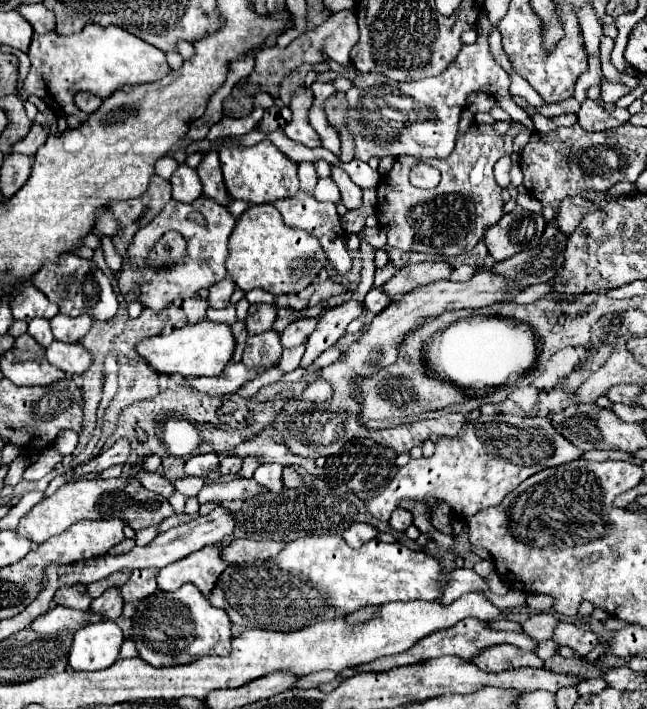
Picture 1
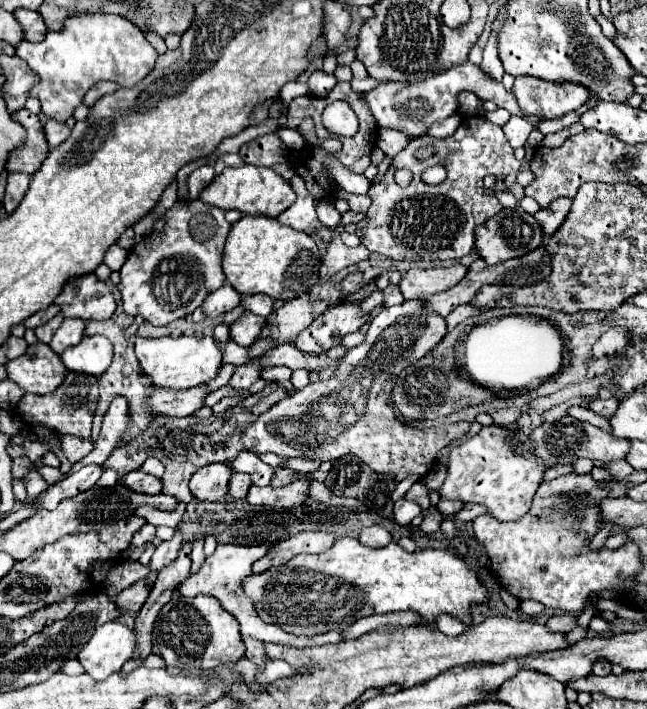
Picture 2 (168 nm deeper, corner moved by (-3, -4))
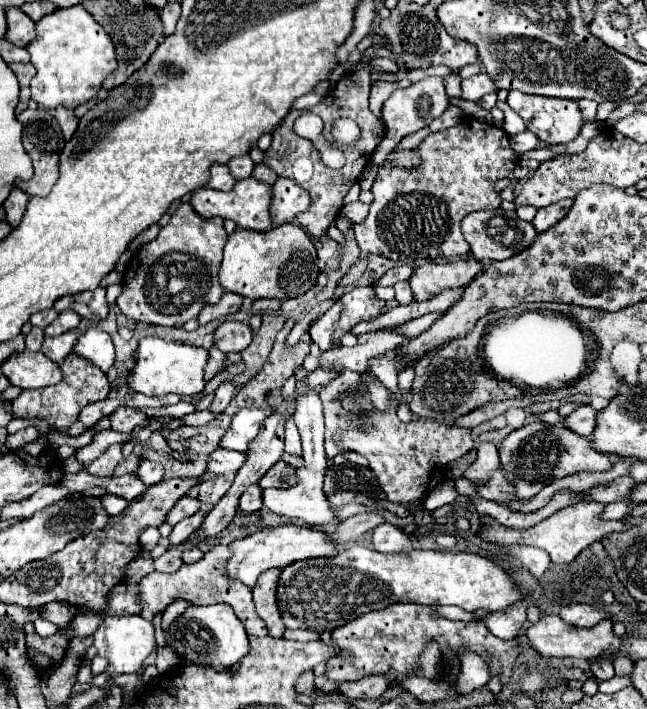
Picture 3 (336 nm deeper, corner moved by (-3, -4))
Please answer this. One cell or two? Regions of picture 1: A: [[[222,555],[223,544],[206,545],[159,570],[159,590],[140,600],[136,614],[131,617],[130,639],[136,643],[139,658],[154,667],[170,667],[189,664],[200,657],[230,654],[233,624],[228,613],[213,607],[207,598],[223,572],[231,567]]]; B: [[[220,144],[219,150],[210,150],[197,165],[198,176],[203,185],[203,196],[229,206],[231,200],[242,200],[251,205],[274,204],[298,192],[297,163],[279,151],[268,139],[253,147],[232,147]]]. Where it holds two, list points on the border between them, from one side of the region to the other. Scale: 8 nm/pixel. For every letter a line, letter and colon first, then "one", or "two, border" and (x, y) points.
A: two, border (159, 590), (171, 591), (184, 583), (190, 582), (206, 597)
B: two, border (218, 150), (223, 185), (230, 200)

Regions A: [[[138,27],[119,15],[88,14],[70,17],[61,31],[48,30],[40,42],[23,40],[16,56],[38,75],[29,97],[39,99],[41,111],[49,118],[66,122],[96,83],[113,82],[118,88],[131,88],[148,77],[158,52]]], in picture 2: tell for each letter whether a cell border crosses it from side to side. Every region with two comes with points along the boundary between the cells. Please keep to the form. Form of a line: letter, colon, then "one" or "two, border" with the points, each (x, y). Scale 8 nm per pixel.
A: one

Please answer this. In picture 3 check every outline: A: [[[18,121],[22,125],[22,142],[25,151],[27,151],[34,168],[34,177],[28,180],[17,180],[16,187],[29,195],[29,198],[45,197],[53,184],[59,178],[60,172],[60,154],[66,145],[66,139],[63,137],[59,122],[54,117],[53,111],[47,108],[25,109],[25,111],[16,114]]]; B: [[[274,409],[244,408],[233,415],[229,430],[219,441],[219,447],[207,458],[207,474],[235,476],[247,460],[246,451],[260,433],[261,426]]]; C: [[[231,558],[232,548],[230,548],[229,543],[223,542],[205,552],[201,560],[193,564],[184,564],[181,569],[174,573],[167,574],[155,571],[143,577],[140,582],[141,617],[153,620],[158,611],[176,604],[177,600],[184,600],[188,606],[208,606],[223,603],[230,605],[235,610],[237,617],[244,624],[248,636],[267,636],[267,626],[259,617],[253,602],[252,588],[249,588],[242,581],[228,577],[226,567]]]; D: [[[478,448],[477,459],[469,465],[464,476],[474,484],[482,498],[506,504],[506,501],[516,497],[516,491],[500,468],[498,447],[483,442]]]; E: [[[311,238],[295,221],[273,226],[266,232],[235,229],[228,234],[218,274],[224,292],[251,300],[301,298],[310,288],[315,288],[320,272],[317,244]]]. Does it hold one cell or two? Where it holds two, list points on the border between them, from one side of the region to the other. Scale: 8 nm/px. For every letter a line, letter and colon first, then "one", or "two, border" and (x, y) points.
A: one
B: two, border (220, 447), (233, 450), (245, 452)
C: one
D: two, border (499, 468), (492, 473), (486, 482), (475, 486)
E: one

